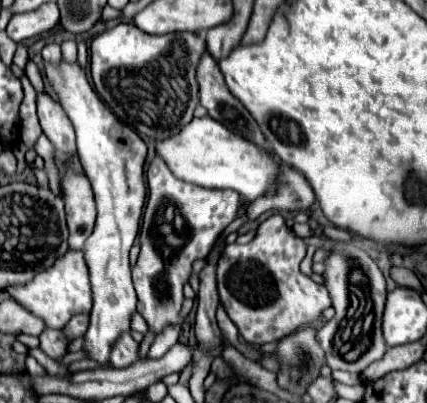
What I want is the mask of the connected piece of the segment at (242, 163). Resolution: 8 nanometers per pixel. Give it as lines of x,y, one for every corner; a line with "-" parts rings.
211,116
193,118
191,124
183,128
183,132
177,132
167,140
155,142
155,152
181,180
203,188
231,188
239,192
247,202
253,202
267,192
273,192
275,178
279,174
279,166
269,154
259,150
255,144
243,140
241,136
229,132

